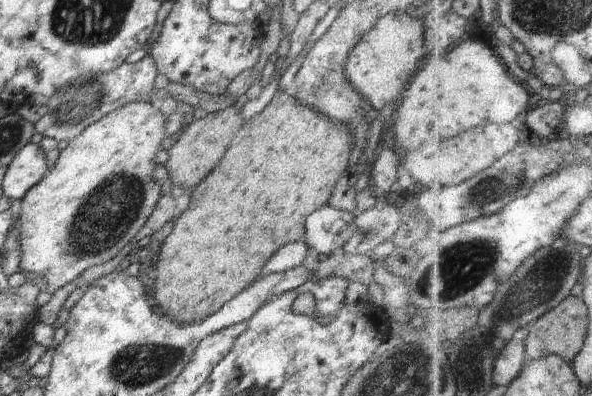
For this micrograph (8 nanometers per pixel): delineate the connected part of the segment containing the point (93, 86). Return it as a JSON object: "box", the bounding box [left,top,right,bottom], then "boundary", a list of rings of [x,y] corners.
{"box":[34,53,160,141],"boundary":[[[148,53],[137,63],[123,63],[111,73],[88,73],[77,78],[71,85],[63,85],[47,103],[47,113],[34,123],[35,132],[43,137],[53,137],[55,141],[69,141],[81,135],[87,127],[108,113],[121,109],[124,105],[137,101],[151,101],[155,79],[160,73]]]}

